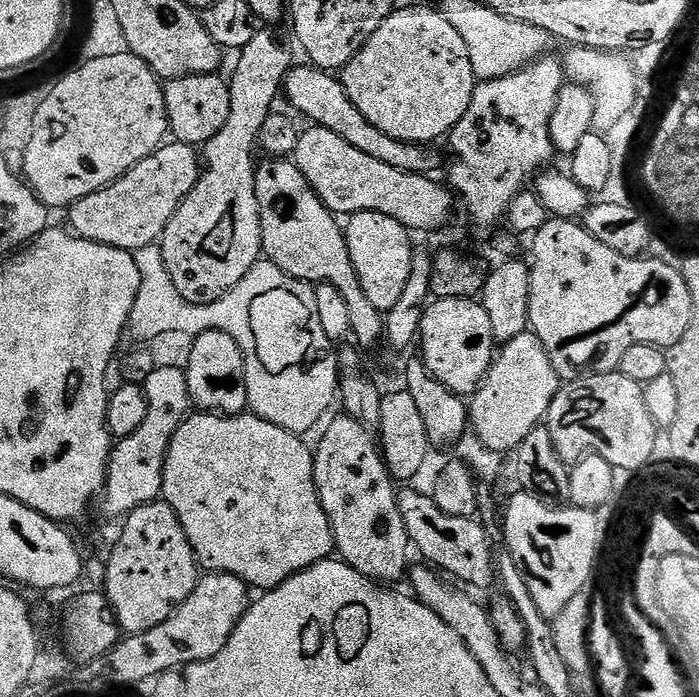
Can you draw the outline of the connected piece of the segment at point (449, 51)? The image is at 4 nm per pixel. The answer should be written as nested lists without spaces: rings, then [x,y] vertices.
[[[397,7],[374,30],[374,34],[354,54],[354,58],[342,70],[342,79],[346,94],[350,94],[350,102],[362,110],[366,122],[378,126],[382,134],[390,134],[390,138],[402,142],[431,145],[439,136],[447,137],[453,126],[466,114],[466,106],[470,106],[470,98],[478,83],[474,74],[474,66],[470,62],[470,50],[466,50],[466,42],[462,42],[462,34],[446,22],[446,18],[435,7],[403,8]]]

